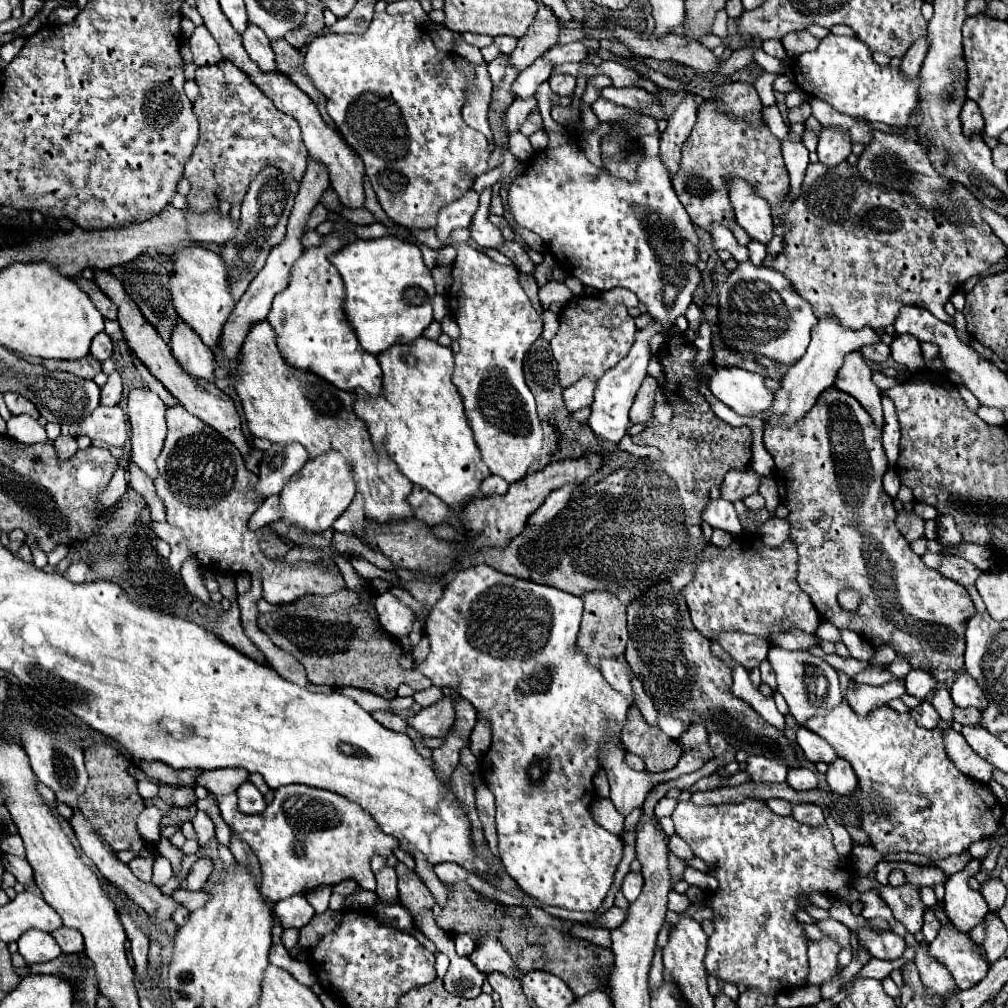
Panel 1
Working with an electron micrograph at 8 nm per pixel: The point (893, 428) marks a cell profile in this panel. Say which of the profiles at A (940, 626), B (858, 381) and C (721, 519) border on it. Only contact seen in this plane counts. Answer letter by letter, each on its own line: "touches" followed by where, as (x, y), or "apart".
A: touches (883, 448)
B: touches (882, 411)
C: apart

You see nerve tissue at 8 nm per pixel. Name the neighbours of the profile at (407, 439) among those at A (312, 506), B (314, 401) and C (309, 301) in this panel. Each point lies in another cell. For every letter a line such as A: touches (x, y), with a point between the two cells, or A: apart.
A: apart
B: touches (373, 443)
C: touches (381, 381)

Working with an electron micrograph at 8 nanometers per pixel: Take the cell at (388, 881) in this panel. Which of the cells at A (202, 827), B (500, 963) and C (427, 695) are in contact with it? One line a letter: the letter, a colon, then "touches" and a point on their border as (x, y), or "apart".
A: apart
B: apart
C: apart

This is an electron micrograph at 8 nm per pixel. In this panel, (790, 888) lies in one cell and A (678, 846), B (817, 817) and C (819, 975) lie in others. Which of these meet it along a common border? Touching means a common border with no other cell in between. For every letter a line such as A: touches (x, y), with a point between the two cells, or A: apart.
A: touches (685, 842)
B: touches (806, 823)
C: touches (807, 962)

